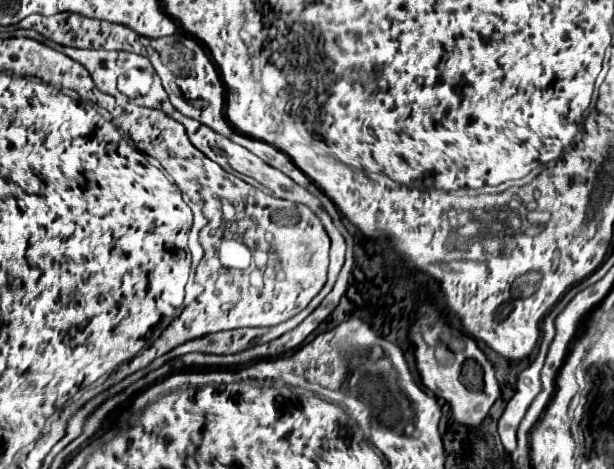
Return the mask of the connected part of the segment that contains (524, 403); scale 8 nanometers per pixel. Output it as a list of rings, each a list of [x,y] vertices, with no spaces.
[[[520,383],[516,387],[514,397],[508,401],[508,405],[498,421],[498,435],[508,453],[512,453],[516,449],[516,429],[538,393],[540,393],[540,387],[536,387],[534,383],[530,383],[530,385]]]

